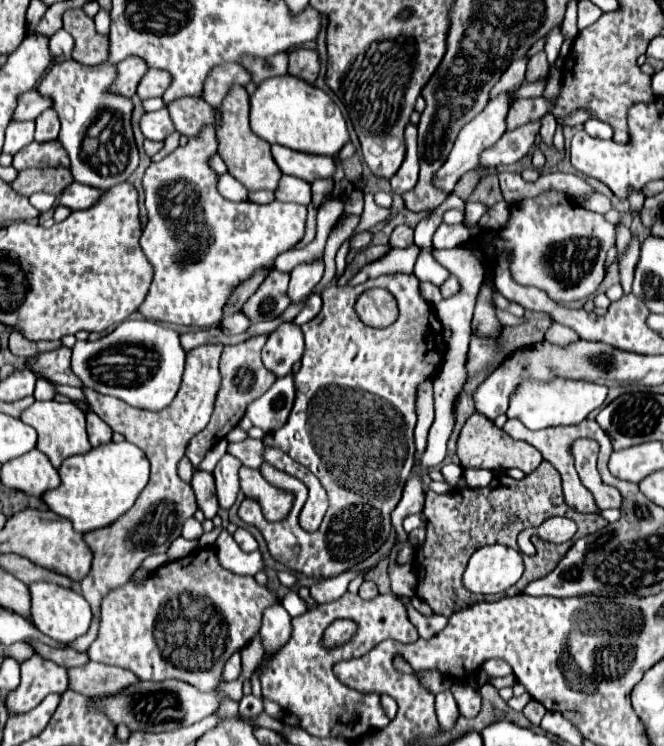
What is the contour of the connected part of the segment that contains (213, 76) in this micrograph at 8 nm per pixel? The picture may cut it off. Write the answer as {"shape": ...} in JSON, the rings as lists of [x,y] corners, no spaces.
{"shape":[[[220,64],[220,66],[216,66],[216,68],[208,74],[208,78],[206,78],[206,82],[204,82],[202,98],[204,98],[208,104],[218,106],[218,104],[222,102],[222,98],[226,96],[226,92],[230,90],[232,84],[244,86],[244,84],[248,84],[248,82],[252,82],[252,80],[250,80],[250,74],[248,74],[244,68],[240,68],[238,64]]]}

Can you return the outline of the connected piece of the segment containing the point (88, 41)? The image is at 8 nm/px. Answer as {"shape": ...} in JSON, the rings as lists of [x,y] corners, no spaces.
{"shape":[[[68,8],[62,16],[64,30],[74,38],[72,58],[78,64],[100,64],[108,56],[108,38],[100,36],[94,28],[94,20],[86,16],[82,10]]]}

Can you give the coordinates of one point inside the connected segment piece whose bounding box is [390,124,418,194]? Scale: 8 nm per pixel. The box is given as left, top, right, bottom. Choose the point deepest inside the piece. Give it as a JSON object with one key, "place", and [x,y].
{"place":[407,176]}

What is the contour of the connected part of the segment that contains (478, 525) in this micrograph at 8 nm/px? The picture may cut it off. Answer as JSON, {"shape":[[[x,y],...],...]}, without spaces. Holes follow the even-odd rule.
{"shape":[[[542,462],[532,474],[524,476],[522,480],[514,480],[506,474],[498,474],[484,488],[474,488],[474,490],[458,488],[458,490],[450,490],[448,494],[436,494],[428,490],[422,514],[426,516],[426,542],[414,554],[414,560],[416,560],[414,566],[418,574],[416,596],[424,600],[436,614],[444,614],[444,616],[452,616],[456,610],[464,608],[464,600],[468,604],[474,604],[482,598],[500,600],[504,596],[520,594],[526,588],[526,584],[550,574],[578,538],[598,532],[606,526],[606,520],[600,514],[580,514],[564,502],[560,474],[548,462]],[[552,516],[566,516],[574,520],[578,524],[576,536],[564,544],[550,544],[550,542],[540,540],[538,536],[532,536],[532,544],[536,546],[536,556],[524,556],[526,570],[520,582],[516,582],[512,588],[508,588],[502,594],[478,596],[464,590],[462,575],[472,552],[476,552],[480,546],[486,546],[486,544],[504,544],[518,550],[518,544],[516,544],[518,532],[528,526],[538,528],[544,520]]]}

